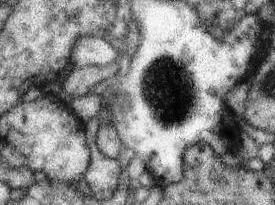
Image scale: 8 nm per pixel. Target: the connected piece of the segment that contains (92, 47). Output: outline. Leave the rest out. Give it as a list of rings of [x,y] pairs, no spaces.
[[[100,35],[80,37],[72,49],[70,57],[73,68],[86,67],[86,65],[110,65],[117,63],[119,53]]]

